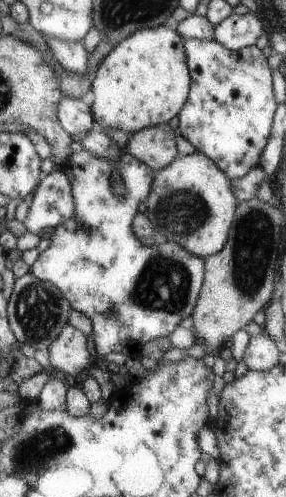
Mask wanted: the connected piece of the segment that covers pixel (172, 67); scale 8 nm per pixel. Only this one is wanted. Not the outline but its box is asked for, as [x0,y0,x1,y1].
[91,25,189,136]

